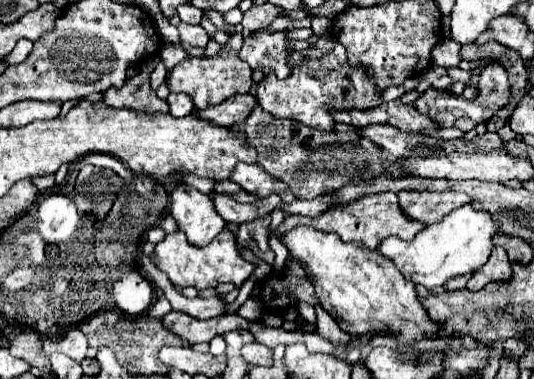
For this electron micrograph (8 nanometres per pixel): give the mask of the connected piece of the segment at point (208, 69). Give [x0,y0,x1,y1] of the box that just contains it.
[165,34,253,110]

